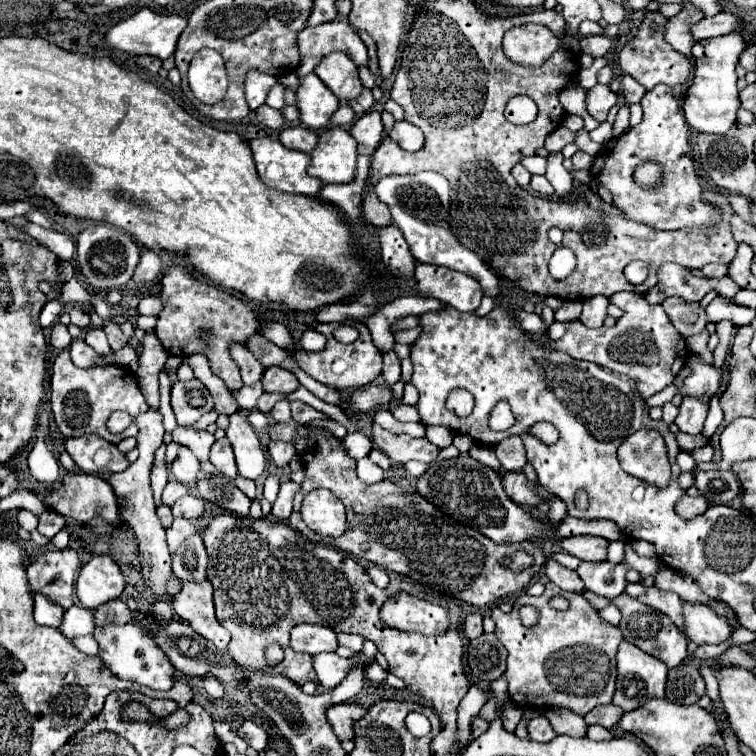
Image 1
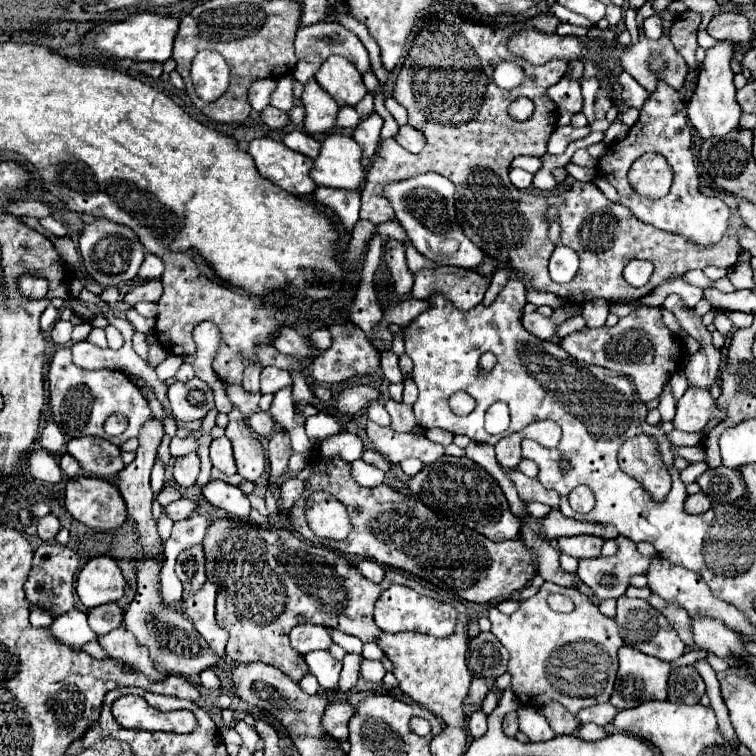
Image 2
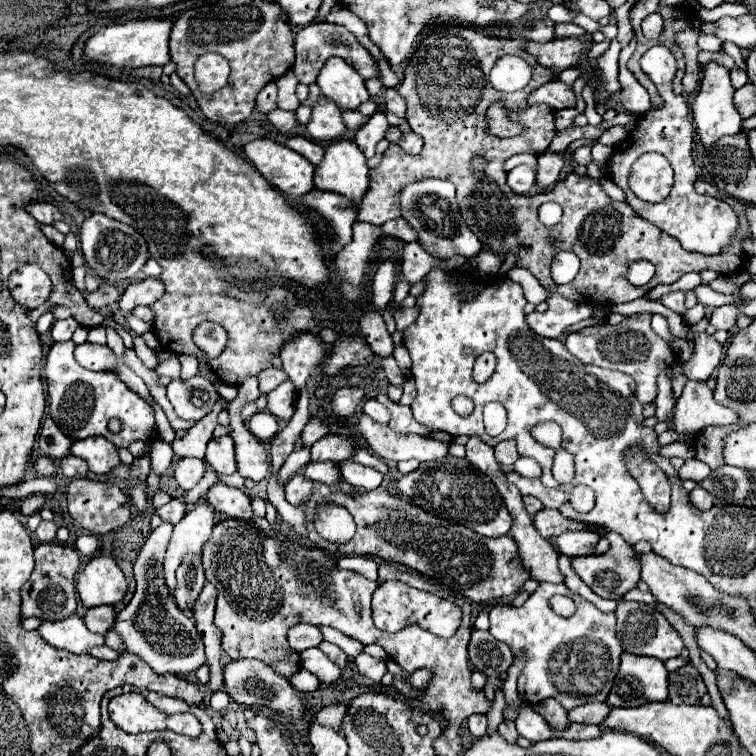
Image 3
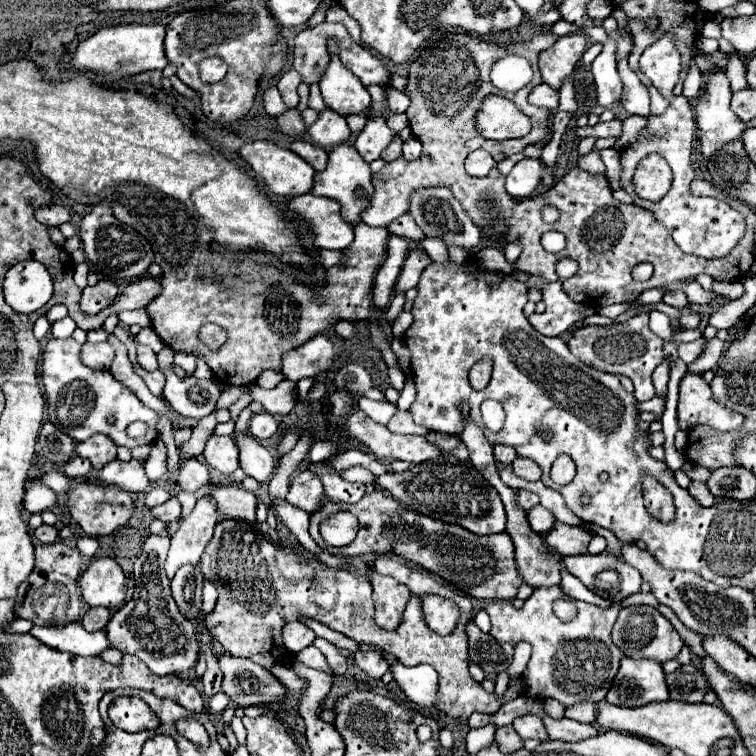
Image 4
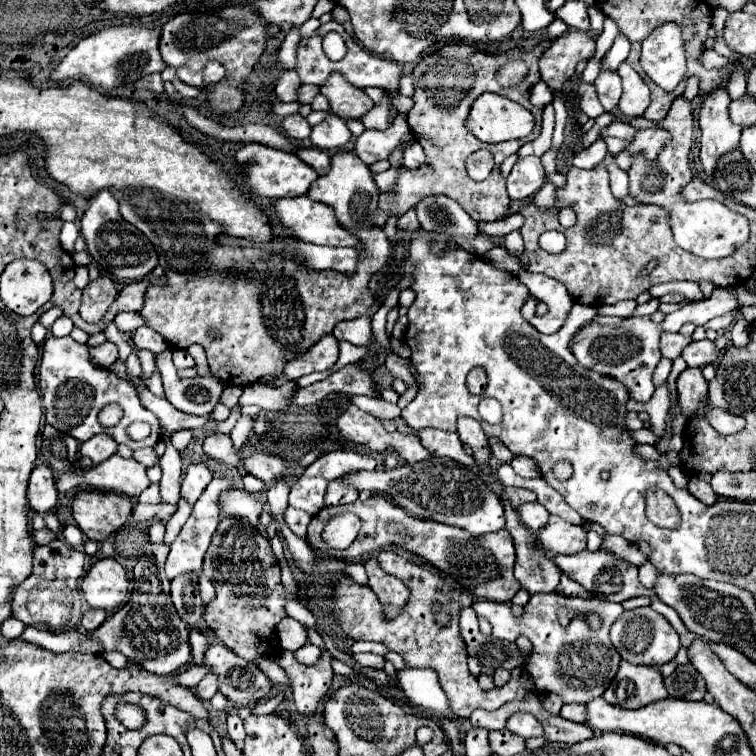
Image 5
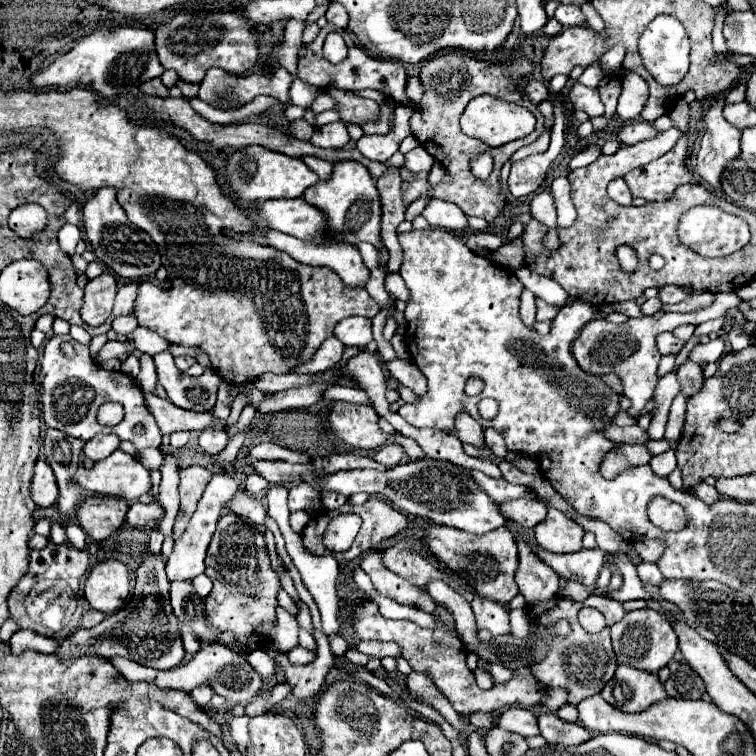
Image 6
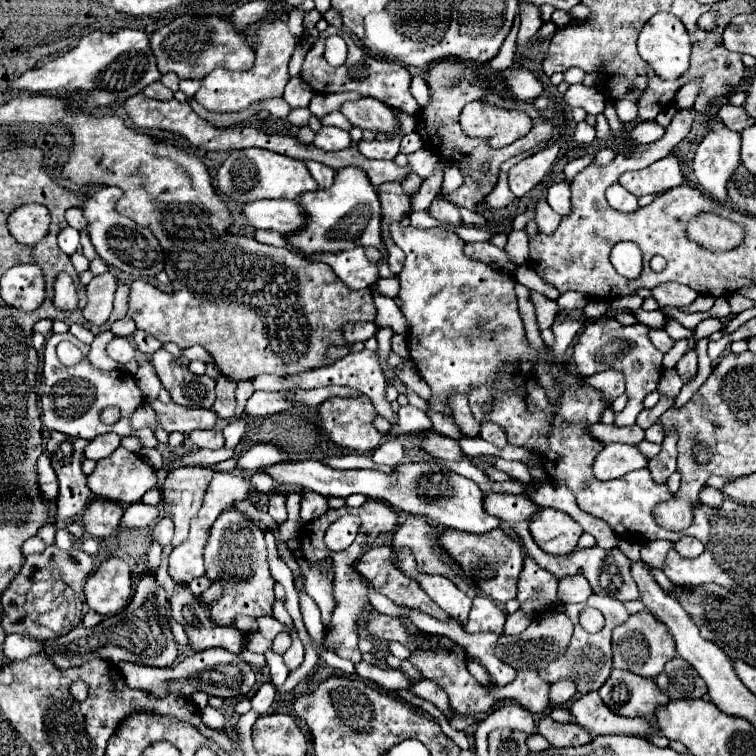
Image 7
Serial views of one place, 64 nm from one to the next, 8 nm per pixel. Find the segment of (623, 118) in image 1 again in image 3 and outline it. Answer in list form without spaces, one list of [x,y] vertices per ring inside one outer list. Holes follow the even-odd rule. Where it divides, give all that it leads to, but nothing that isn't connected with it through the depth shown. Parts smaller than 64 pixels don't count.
[[[613,126],[607,130],[599,139],[598,142],[605,146],[616,147],[620,145],[626,138],[628,134],[624,126]]]

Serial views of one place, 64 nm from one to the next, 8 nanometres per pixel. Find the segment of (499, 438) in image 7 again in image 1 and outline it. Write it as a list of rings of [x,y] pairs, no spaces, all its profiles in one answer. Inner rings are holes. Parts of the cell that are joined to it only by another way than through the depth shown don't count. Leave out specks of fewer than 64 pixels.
[[[520,436],[504,438],[500,444],[496,444],[496,456],[506,472],[520,472],[526,464],[522,438]]]

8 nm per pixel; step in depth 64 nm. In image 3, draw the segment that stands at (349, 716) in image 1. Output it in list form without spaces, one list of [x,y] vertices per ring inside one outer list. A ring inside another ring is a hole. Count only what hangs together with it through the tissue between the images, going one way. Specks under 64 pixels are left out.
[[[343,703],[332,704],[321,709],[315,716],[320,724],[328,724],[330,728],[340,730],[342,718],[346,715],[347,706]]]

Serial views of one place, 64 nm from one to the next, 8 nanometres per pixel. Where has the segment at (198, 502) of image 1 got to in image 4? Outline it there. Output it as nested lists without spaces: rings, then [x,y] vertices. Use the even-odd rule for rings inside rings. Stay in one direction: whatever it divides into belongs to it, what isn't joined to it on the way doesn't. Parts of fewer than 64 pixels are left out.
[[[170,498],[166,504],[150,508],[150,514],[168,524],[168,522],[172,522],[172,520],[176,520],[180,516],[180,502],[176,498]]]

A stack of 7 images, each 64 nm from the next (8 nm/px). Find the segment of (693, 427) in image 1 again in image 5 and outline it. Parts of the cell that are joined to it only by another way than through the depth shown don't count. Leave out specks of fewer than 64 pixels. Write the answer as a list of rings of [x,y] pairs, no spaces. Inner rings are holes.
[[[686,368],[678,380],[678,398],[680,398],[680,406],[682,412],[686,416],[692,416],[692,412],[696,412],[696,408],[700,408],[700,404],[704,402],[706,390],[708,390],[708,382],[702,376],[700,368]],[[708,412],[708,422],[720,432],[720,434],[736,434],[744,428],[744,420],[740,416],[732,416],[728,412]]]

